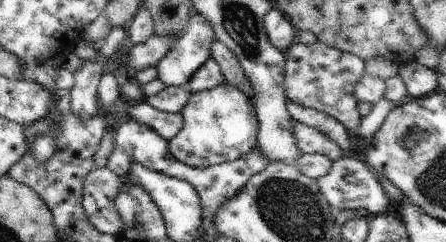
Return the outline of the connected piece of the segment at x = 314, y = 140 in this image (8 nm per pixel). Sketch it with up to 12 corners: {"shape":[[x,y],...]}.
{"shape":[[294,121],[293,135],[304,154],[342,157],[334,141],[312,127]]}

